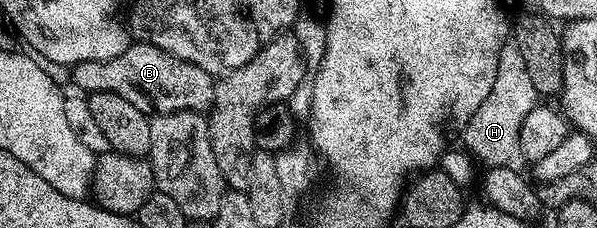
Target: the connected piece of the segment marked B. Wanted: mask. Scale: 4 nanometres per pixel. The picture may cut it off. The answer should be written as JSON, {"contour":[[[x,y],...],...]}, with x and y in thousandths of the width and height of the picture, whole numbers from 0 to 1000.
{"contour":[[[243,180],[219,184],[216,215],[201,232],[201,250],[194,250],[184,276],[168,268],[126,276],[121,311],[132,404],[206,417],[221,461],[240,478],[250,474],[251,434],[258,434],[256,482],[265,496],[281,487],[338,496],[358,447],[360,333]]]}

